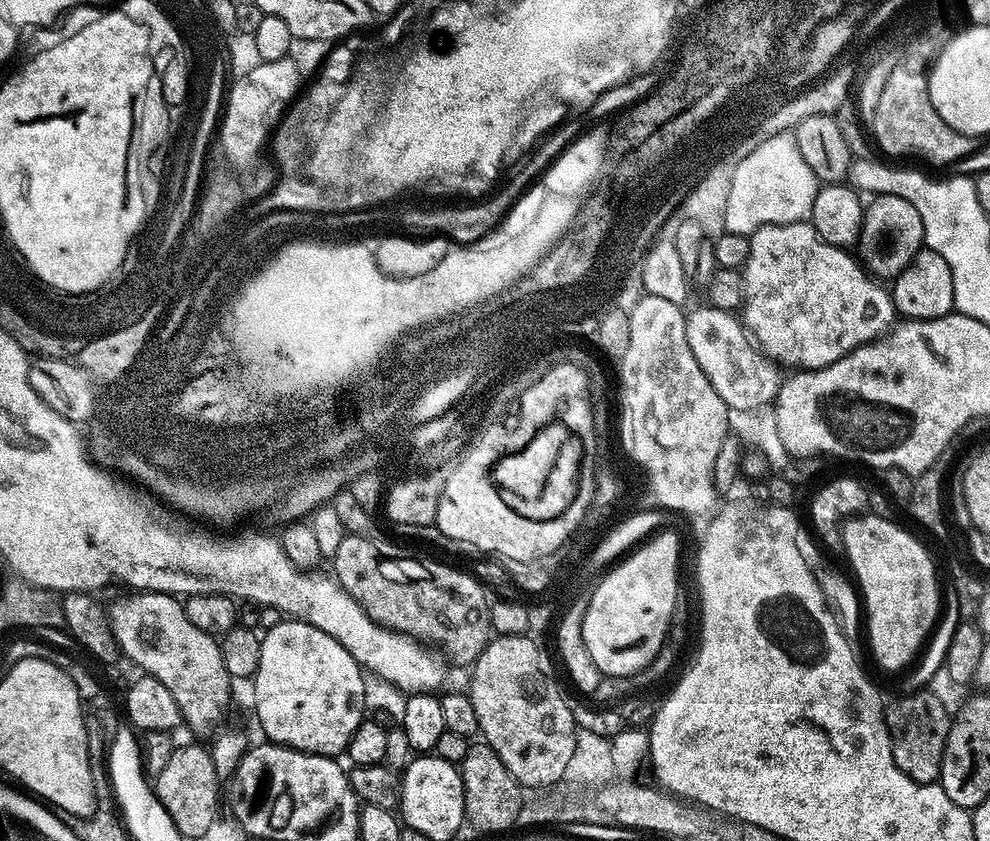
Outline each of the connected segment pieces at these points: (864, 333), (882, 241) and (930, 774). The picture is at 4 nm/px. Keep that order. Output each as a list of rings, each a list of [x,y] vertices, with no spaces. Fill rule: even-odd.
[[[811,223],[764,224],[757,232],[753,232],[751,236],[747,237],[746,244],[748,244],[748,257],[744,260],[744,268],[742,267],[744,278],[744,300],[742,303],[744,316],[742,315],[742,323],[765,357],[777,365],[783,366],[785,364],[788,370],[825,368],[834,362],[838,362],[838,358],[842,358],[846,353],[854,351],[855,348],[861,348],[864,344],[871,344],[873,340],[885,335],[893,327],[898,313],[896,307],[892,304],[889,289],[883,283],[873,279],[862,267],[861,261],[851,251],[835,248],[834,245],[826,243],[813,230]]]
[[[894,194],[873,195],[864,210],[864,225],[858,241],[859,259],[873,277],[888,282],[895,278],[918,254],[924,245],[921,215],[905,199]]]
[[[916,690],[913,696],[904,696],[886,712],[888,733],[892,743],[894,762],[906,778],[914,778],[919,784],[934,784],[939,781],[942,758],[946,750],[946,738],[953,722],[948,708],[932,690]]]

